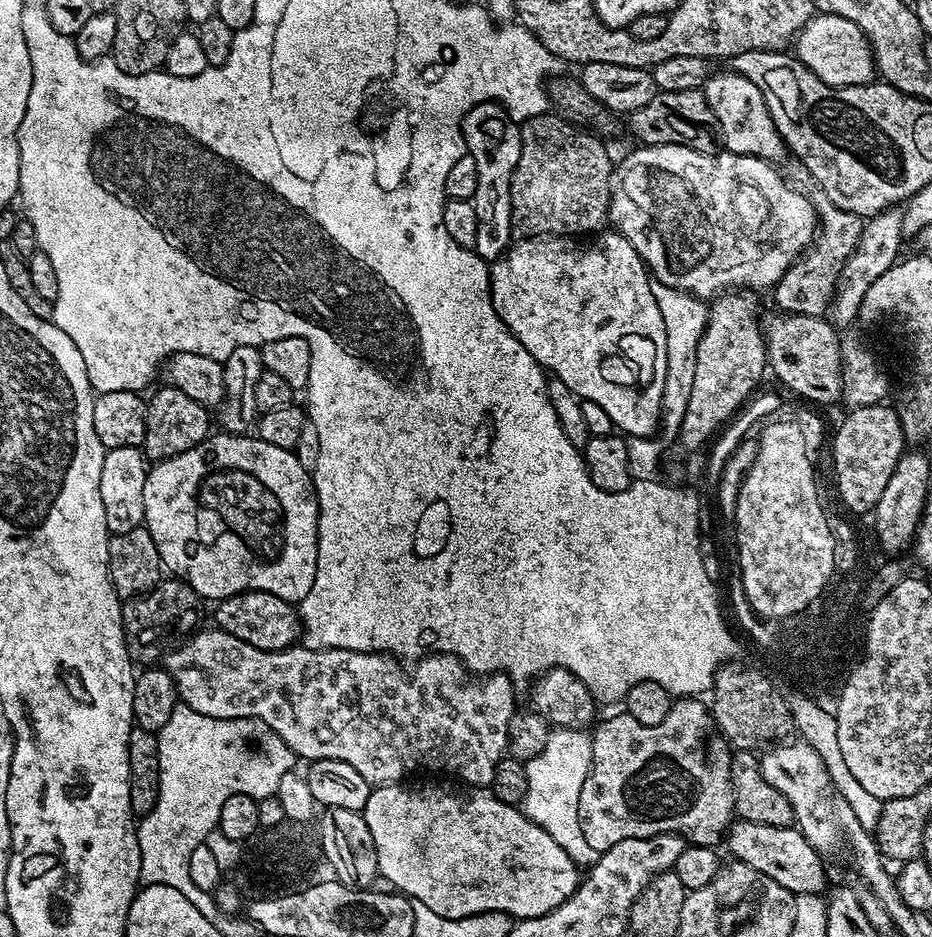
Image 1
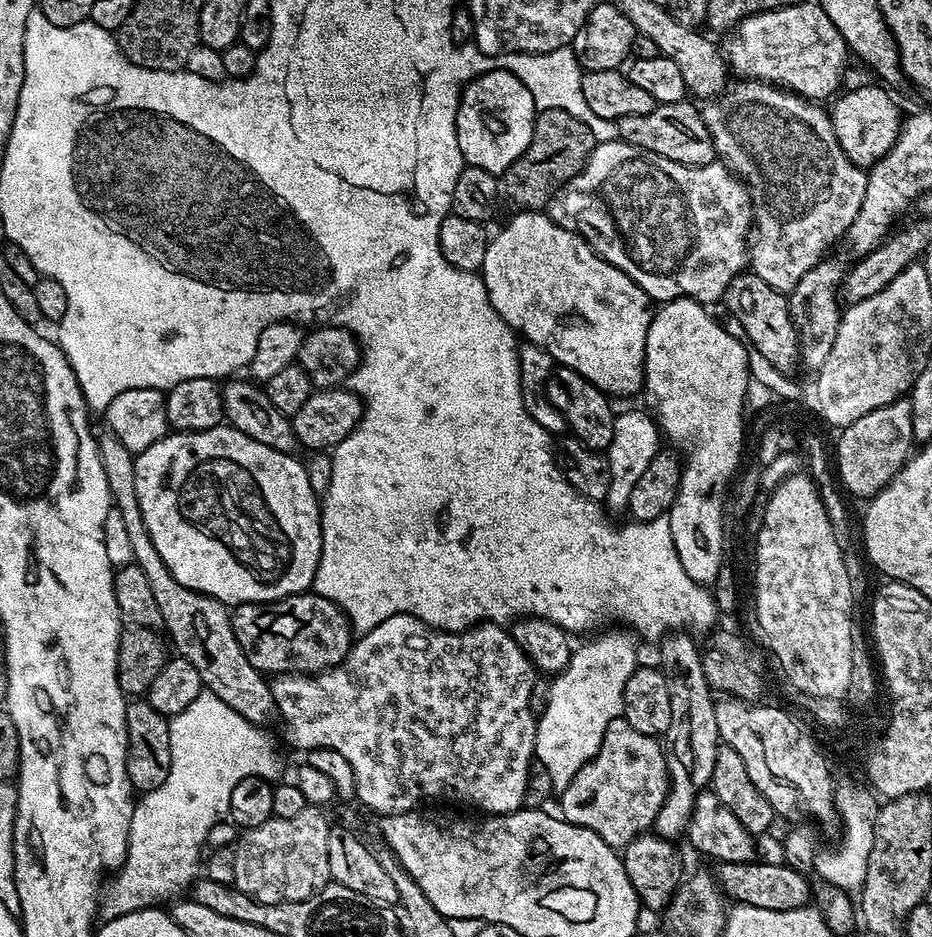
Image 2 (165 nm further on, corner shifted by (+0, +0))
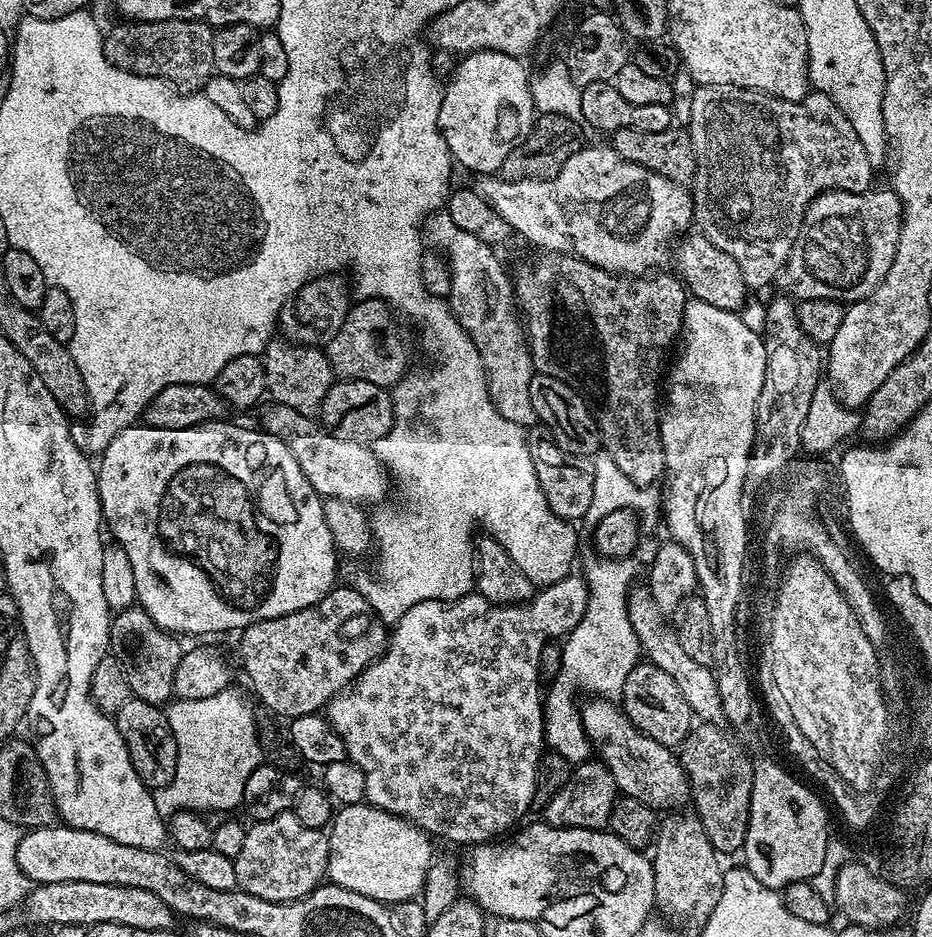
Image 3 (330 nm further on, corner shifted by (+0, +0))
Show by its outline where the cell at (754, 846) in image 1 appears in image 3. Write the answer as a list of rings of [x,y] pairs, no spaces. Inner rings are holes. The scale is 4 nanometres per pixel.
[[[608,698],[585,700],[588,701],[579,705],[584,733],[588,735],[595,755],[608,765],[608,773],[614,778],[617,789],[623,795],[638,798],[653,810],[672,810],[675,804],[687,805],[690,800],[688,776],[680,764],[679,755],[662,746],[662,742],[654,742],[654,738],[638,731],[619,703]]]

